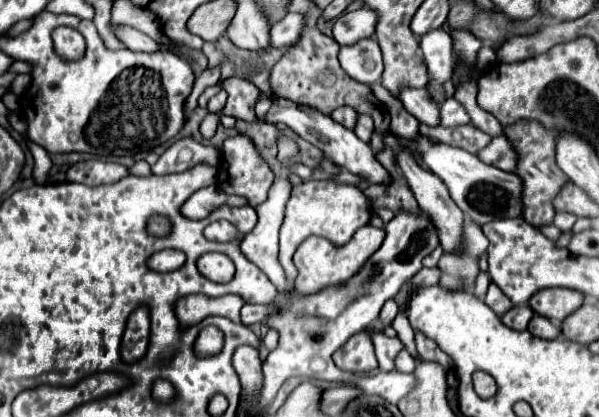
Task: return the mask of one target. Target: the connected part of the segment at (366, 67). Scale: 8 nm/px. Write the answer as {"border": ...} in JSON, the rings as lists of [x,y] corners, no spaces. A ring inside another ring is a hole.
{"border":[[[365,38],[355,42],[353,46],[341,46],[339,50],[341,68],[363,84],[373,84],[383,74],[383,58],[377,40]]]}

